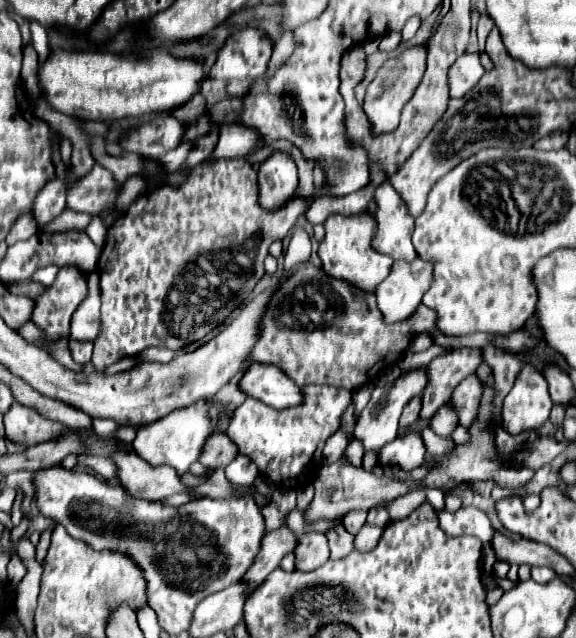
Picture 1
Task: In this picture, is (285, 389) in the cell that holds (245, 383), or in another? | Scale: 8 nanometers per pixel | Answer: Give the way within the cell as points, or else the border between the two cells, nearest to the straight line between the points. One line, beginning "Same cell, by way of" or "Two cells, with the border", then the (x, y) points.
Same cell, by way of (255, 389), (266, 382)

